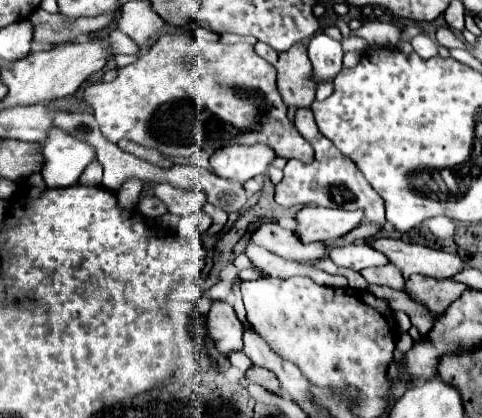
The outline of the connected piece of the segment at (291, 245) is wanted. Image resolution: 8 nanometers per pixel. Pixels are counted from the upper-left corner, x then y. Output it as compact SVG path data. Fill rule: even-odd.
M262 222L252 236L252 242L284 260L312 262L328 258L328 246L324 242L304 244L292 230L286 230L276 222Z

